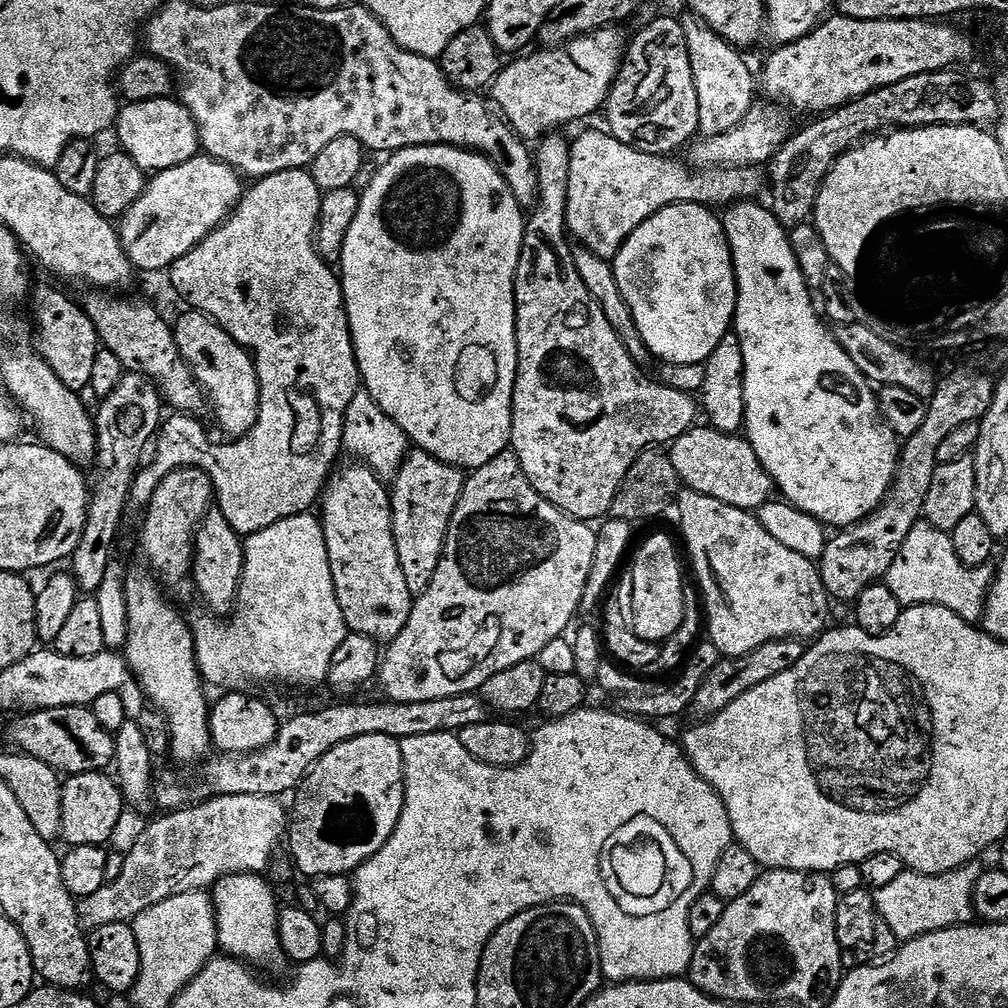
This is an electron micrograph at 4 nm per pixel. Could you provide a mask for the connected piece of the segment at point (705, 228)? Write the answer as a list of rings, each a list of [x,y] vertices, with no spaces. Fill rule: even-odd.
[[[671,204],[642,222],[614,257],[618,290],[630,306],[630,314],[634,314],[638,334],[649,353],[665,364],[704,364],[714,354],[714,346],[729,335],[736,318],[732,251],[721,217],[712,212],[715,211],[703,204]]]

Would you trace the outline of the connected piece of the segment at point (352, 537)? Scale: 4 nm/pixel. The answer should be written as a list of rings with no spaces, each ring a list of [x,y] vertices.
[[[356,462],[353,465],[353,468],[341,467],[322,493],[322,523],[334,590],[349,632],[357,632],[377,642],[391,642],[402,634],[412,613],[414,598],[410,594],[410,586],[406,586],[406,578],[398,562],[398,550],[392,533],[392,497],[389,489],[381,477],[363,464]]]

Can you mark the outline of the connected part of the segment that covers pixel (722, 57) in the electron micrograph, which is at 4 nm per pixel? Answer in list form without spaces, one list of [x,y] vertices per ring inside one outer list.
[[[688,18],[683,21],[686,34],[686,50],[690,54],[690,70],[694,70],[694,90],[698,90],[698,122],[700,123],[699,135],[701,137],[726,134],[726,130],[734,130],[746,118],[752,109],[752,84],[754,88],[754,72],[748,69],[748,64],[743,60],[741,49],[723,40],[710,26],[702,20]]]

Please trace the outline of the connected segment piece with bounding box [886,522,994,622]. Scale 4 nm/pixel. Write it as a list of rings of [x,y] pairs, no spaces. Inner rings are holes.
[[[921,522],[915,524],[910,534],[906,534],[906,542],[900,544],[886,583],[901,606],[933,604],[958,614],[966,621],[976,622],[981,619],[993,575],[993,569],[988,566],[966,567],[958,554],[954,554],[951,535]]]

